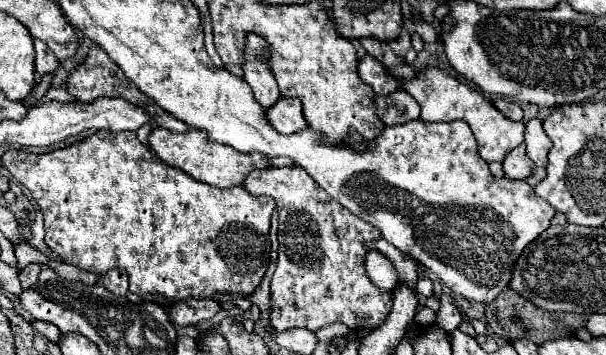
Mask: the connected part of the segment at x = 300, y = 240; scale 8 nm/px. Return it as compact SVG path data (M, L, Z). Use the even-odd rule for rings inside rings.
M269 167L269 169L255 169L251 171L243 187L251 195L271 195L277 205L279 213L279 227L277 239L279 239L279 259L277 269L271 281L271 325L275 329L293 329L293 327L305 327L311 331L317 331L319 327L325 327L329 323L343 323L351 329L375 329L383 325L383 317L391 311L391 293L383 293L371 285L365 269L363 269L363 257L367 253L365 241L379 239L379 231L363 221L361 217L355 217L353 213L347 213L343 205L339 205L335 199L327 197L307 173L299 167Z

